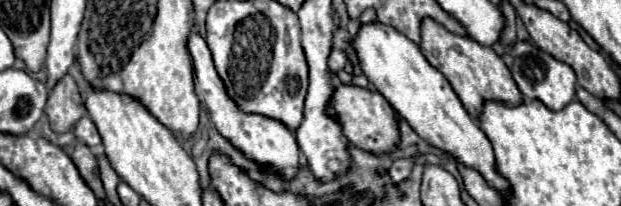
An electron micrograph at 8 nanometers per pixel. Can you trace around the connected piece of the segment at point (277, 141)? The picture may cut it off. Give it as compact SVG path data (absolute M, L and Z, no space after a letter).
M193 24L193 32L189 34L187 48L195 66L195 92L201 104L209 110L211 120L217 126L219 134L227 138L247 160L255 162L261 170L279 176L283 180L293 180L299 172L299 146L295 144L295 134L287 126L279 124L277 120L267 120L265 116L247 116L245 112L239 112L239 108L235 108L235 102L229 100L223 82L213 66L211 50L205 38L199 34L197 24Z

